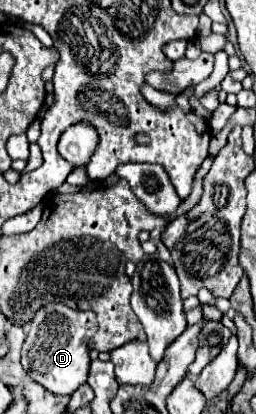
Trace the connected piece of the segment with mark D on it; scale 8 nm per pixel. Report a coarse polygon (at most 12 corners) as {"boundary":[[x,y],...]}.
{"boundary":[[43,304],[23,370],[53,394],[87,382],[95,312]]}

